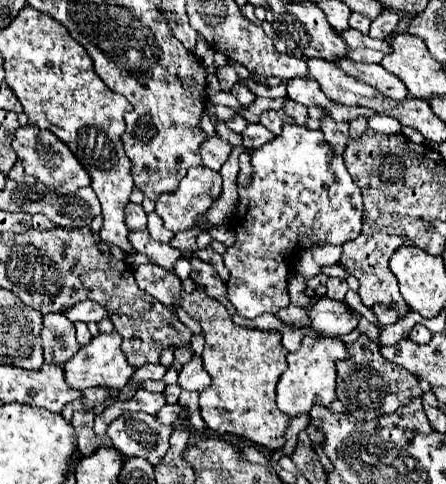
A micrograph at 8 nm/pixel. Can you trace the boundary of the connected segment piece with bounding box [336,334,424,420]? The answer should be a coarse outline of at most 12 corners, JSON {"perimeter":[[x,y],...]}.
{"perimeter":[[368,336],[336,364],[338,400],[372,420],[424,390]]}

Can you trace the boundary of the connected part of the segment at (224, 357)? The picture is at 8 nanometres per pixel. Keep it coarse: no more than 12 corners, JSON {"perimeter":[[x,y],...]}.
{"perimeter":[[204,288],[180,306],[204,332],[208,428],[286,444],[278,330],[236,326]]}

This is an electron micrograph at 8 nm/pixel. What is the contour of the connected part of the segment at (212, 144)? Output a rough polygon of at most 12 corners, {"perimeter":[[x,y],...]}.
{"perimeter":[[206,138],[202,164],[220,170],[232,146],[222,138]]}

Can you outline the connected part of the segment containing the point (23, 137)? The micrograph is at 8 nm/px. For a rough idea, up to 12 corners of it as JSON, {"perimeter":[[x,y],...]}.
{"perimeter":[[20,126],[12,148],[24,172],[58,196],[90,184],[70,148]]}

